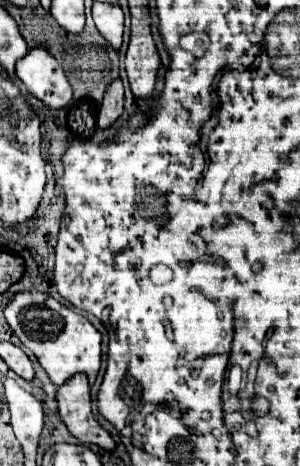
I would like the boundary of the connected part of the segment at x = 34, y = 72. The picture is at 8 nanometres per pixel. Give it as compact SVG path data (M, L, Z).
M34 48L18 62L16 76L24 82L28 92L36 96L48 108L60 110L72 104L72 86L64 76L62 66L46 52L46 48Z

